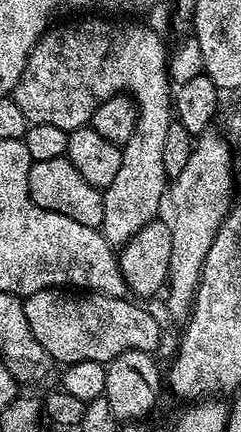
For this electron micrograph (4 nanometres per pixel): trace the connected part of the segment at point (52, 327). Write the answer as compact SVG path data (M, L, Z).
M49 288L26 296L23 305L35 339L54 362L61 365L79 361L106 364L127 351L152 354L161 343L161 327L154 315L127 300L122 296Z

